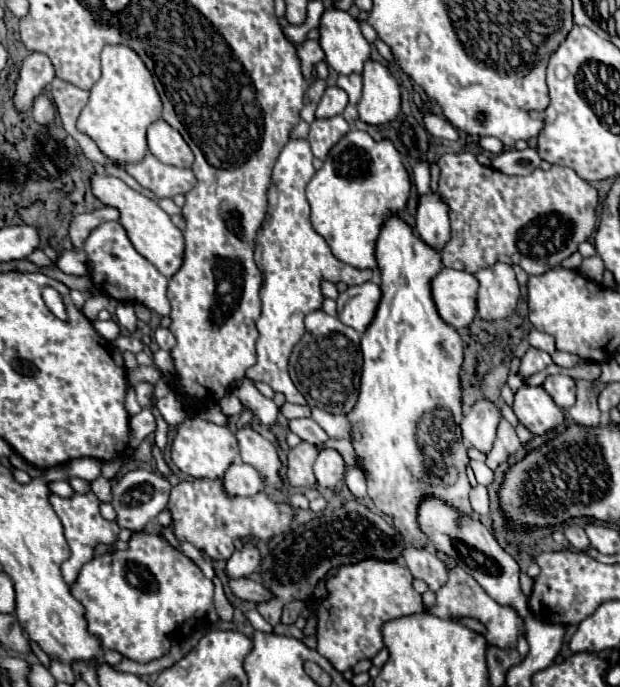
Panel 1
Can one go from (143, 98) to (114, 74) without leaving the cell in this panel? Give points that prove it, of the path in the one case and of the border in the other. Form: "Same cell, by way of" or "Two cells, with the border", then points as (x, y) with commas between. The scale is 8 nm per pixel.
Same cell, by way of (123, 83)

